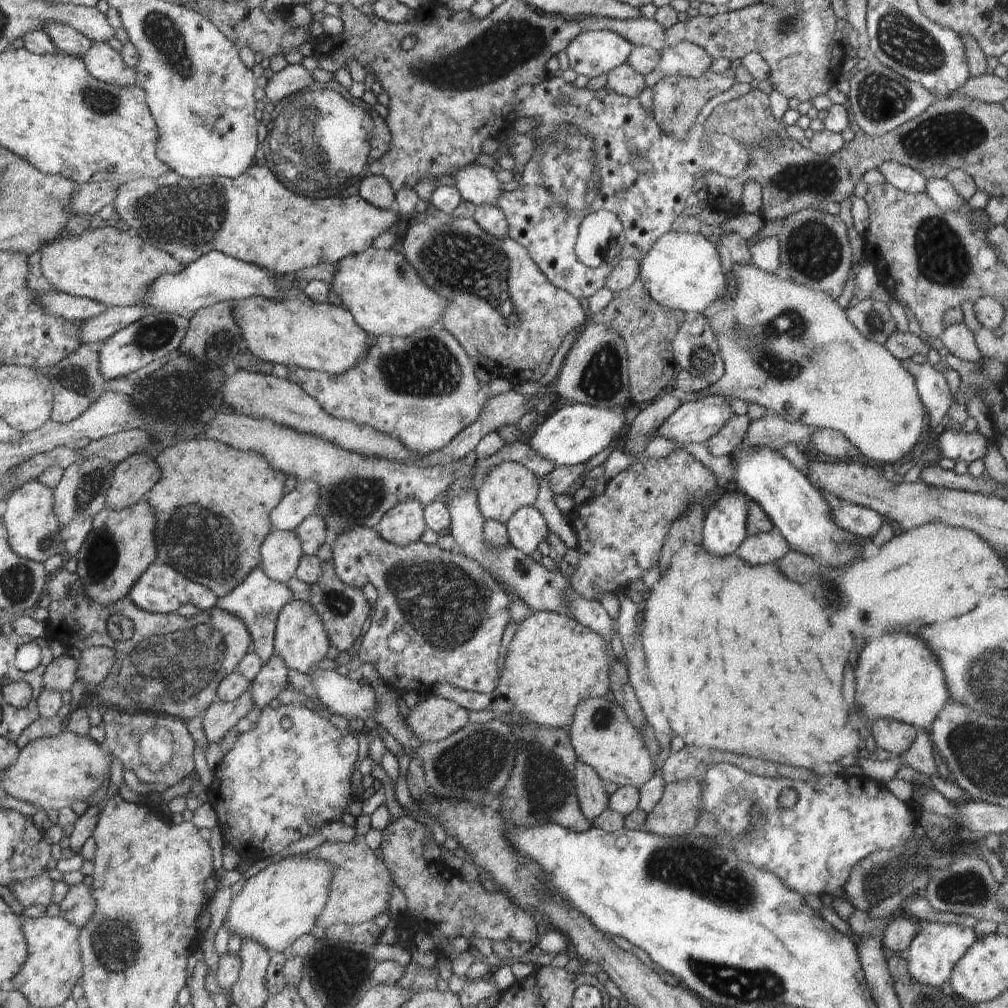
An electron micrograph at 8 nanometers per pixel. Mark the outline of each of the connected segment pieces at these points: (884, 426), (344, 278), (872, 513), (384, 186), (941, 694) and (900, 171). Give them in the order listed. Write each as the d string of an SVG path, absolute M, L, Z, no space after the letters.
M746 264L746 266L734 266L732 268L734 280L738 282L736 294L734 298L723 296L719 299L722 303L722 310L714 316L708 317L710 328L716 334L716 342L720 348L720 356L724 363L724 374L720 380L714 384L702 389L698 394L698 399L718 395L721 397L732 396L744 400L748 405L759 404L766 408L767 413L774 413L782 417L789 423L800 423L814 429L834 429L841 432L864 456L873 464L882 466L885 462L892 464L906 453L910 452L926 422L926 411L923 402L920 400L914 377L902 366L901 361L894 358L890 352L882 344L877 344L872 340L868 340L858 332L856 326L847 318L846 312L836 301L830 299L826 294L814 292L792 282L792 280L779 280L774 274L768 274L760 268L756 268L754 264Z
M371 247L362 253L350 254L350 256L342 258L337 264L338 268L336 268L336 274L334 274L334 280L332 280L330 286L338 294L338 298L342 300L341 304L350 310L356 324L368 335L378 338L381 336L410 338L420 328L428 328L430 324L434 324L442 316L446 300L440 298L436 294L436 290L432 290L424 284L420 274L404 258L404 254L399 247L396 249L390 248L390 250Z
M846 502L839 510L831 511L831 517L840 528L870 541L884 524L884 518L875 510Z
M366 174L362 177L358 188L360 189L359 196L364 202L368 202L380 210L392 210L392 212L399 214L395 193L384 178Z
M894 630L883 634L881 637L868 640L864 646L856 670L856 706L864 708L862 716L867 715L869 721L878 719L896 719L917 727L918 729L928 729L939 715L942 707L949 700L947 683L944 673L939 665L939 661L932 654L932 651L915 635L906 630Z
M884 162L877 170L880 170L886 178L886 183L908 194L928 195L928 179L920 172L894 162Z

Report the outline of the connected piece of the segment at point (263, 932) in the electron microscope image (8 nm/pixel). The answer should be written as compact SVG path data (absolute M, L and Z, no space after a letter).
M304 855L270 864L256 876L248 878L232 900L226 914L228 934L236 934L240 940L258 942L270 954L287 952L300 936L317 933L314 920L326 906L332 872L332 866Z

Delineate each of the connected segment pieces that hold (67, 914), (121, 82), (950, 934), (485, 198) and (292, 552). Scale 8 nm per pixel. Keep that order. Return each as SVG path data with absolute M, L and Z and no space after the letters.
M88 883L70 886L61 903L61 918L72 922L78 929L82 929L96 914L96 900L89 892Z
M92 42L90 50L86 50L80 60L88 74L101 82L113 86L130 86L136 83L137 73L126 66L122 56L109 44Z
M924 923L919 924L919 929L914 935L908 949L908 974L911 982L940 988L952 974L956 962L966 954L966 950L976 942L977 934L972 927L958 925L956 923Z
M466 165L456 170L452 176L454 176L454 187L460 192L461 198L474 207L482 204L496 206L500 192L504 192L502 182L488 166Z
M271 531L260 546L260 565L262 572L274 580L285 584L295 576L299 561L304 554L293 531Z

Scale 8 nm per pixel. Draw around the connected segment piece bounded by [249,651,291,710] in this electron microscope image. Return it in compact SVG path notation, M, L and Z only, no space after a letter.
M276 654L270 656L266 666L262 666L256 678L250 683L250 696L252 696L252 708L263 708L270 704L271 700L277 698L278 694L289 684L288 672L284 660Z

